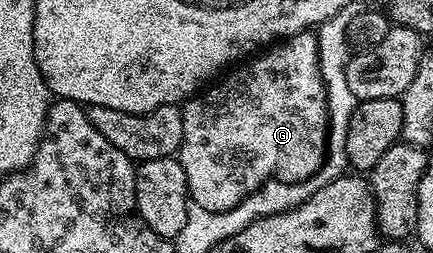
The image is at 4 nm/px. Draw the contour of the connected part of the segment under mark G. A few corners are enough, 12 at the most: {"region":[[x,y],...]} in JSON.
{"region":[[312,30],[181,107],[189,198],[239,205],[320,171]]}

